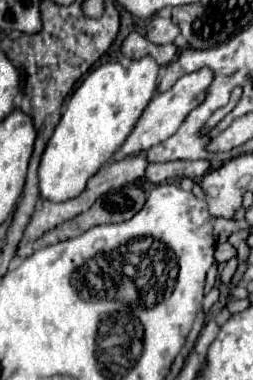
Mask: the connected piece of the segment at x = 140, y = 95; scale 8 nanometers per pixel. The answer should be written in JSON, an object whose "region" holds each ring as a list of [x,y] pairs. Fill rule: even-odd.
{"region":[[[121,56],[113,64],[103,64],[83,78],[69,98],[67,110],[41,156],[39,190],[43,200],[73,200],[87,188],[89,178],[113,158],[135,128],[141,112],[157,90],[157,72],[159,66],[151,56],[145,56],[143,60]]]}

